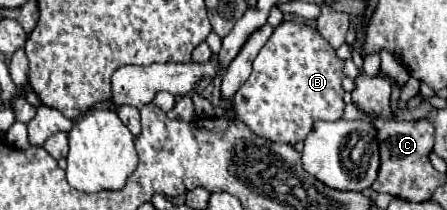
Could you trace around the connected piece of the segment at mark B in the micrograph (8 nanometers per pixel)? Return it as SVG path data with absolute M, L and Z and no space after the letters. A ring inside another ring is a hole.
M284 21L268 43L260 49L258 57L254 59L254 69L250 79L238 89L234 97L234 109L238 119L248 125L258 137L274 141L274 143L286 143L294 145L298 141L304 141L310 133L314 121L338 121L344 113L344 59L336 57L336 49L312 27L298 23L298 21Z

